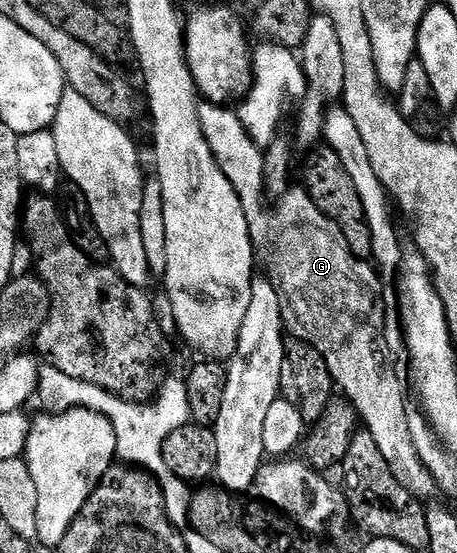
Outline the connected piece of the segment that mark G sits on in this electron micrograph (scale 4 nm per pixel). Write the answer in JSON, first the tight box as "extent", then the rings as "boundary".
{"extent":[199,100,435,500],"boundary":[[[208,100],[202,101],[199,106],[201,112],[201,127],[203,128],[203,136],[207,140],[207,144],[211,148],[211,152],[215,156],[215,160],[219,164],[219,168],[223,172],[223,176],[227,176],[227,180],[231,180],[231,188],[235,188],[235,192],[239,196],[239,200],[243,204],[243,216],[247,216],[247,228],[249,235],[253,241],[253,248],[256,257],[270,270],[271,281],[277,288],[277,295],[281,297],[281,319],[285,322],[285,332],[290,339],[306,342],[311,348],[315,348],[315,352],[319,352],[319,356],[323,356],[323,360],[327,364],[327,368],[331,372],[336,389],[340,391],[344,397],[348,398],[350,404],[356,408],[358,414],[361,415],[361,421],[364,429],[371,432],[371,436],[375,436],[375,444],[379,447],[379,452],[383,452],[383,460],[387,460],[387,468],[391,468],[391,476],[395,476],[395,480],[403,488],[407,488],[407,492],[411,492],[418,500],[426,500],[433,494],[433,486],[435,487],[435,479],[433,474],[423,464],[423,460],[419,456],[419,452],[415,452],[415,444],[411,440],[411,430],[409,428],[409,414],[405,410],[405,396],[401,392],[401,384],[396,376],[389,371],[389,362],[385,359],[387,355],[387,347],[383,341],[383,330],[379,325],[379,314],[377,318],[377,278],[379,274],[376,269],[366,259],[357,258],[351,252],[351,244],[347,244],[347,240],[343,236],[343,232],[339,228],[339,224],[335,224],[323,212],[319,212],[316,208],[309,208],[305,218],[293,206],[285,206],[276,214],[275,211],[269,210],[269,206],[265,203],[267,199],[267,187],[265,184],[265,155],[262,147],[255,144],[255,140],[251,140],[251,136],[247,132],[247,128],[243,128],[243,124],[239,120],[239,116],[232,109],[226,108],[221,104],[214,104]]]}

